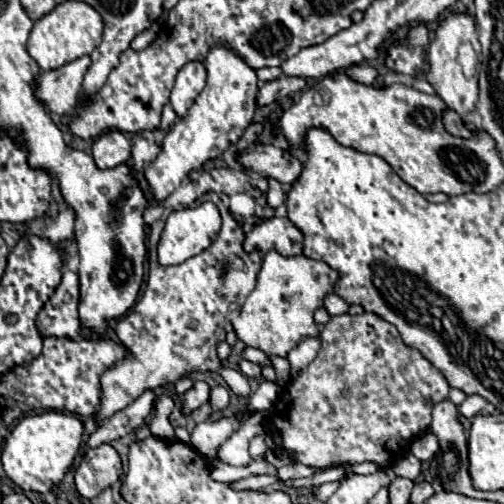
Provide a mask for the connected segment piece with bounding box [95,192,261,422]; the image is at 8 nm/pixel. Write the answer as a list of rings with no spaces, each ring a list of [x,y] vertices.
[[[207,194],[203,200],[211,200],[223,218],[221,232],[217,240],[201,254],[185,260],[179,266],[161,266],[157,254],[149,256],[149,278],[147,288],[139,302],[119,318],[115,332],[119,340],[129,348],[129,358],[117,362],[101,376],[101,402],[97,406],[97,422],[107,420],[117,410],[129,406],[141,392],[157,388],[163,384],[177,382],[179,378],[191,372],[185,356],[177,354],[177,346],[203,346],[207,340],[213,340],[215,334],[229,330],[231,304],[243,306],[249,292],[255,288],[255,280],[261,268],[259,252],[247,254],[243,250],[245,232],[241,224],[229,212],[229,196],[225,194]]]

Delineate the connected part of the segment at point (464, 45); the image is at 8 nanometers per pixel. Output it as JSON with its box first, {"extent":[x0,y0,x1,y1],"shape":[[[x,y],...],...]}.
{"extent":[427,12,481,138],"shape":[[[459,12],[447,14],[439,22],[439,26],[435,30],[435,40],[429,46],[431,70],[427,74],[427,80],[433,84],[437,94],[447,104],[443,122],[445,122],[445,128],[453,136],[461,136],[461,138],[471,136],[471,132],[465,128],[463,122],[467,118],[467,112],[471,112],[475,108],[475,102],[478,100],[478,74],[481,60],[481,44],[477,28],[475,28],[475,18],[469,14],[459,14]]]}

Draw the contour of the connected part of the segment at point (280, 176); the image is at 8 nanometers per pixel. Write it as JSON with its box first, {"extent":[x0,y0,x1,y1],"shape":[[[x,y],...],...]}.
{"extent":[237,144,303,186],"shape":[[[255,144],[251,150],[239,152],[237,162],[243,164],[243,168],[247,170],[253,170],[267,178],[275,178],[285,186],[293,184],[303,168],[297,158],[281,148],[275,148],[273,144]]]}

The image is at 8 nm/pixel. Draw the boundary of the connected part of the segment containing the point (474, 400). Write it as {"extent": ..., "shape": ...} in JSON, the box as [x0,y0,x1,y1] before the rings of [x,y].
{"extent":[459,396,487,418],"shape":[[[467,396],[467,400],[459,406],[459,412],[465,416],[465,418],[473,418],[475,414],[479,414],[483,410],[483,406],[487,404],[485,398],[481,396]]]}

